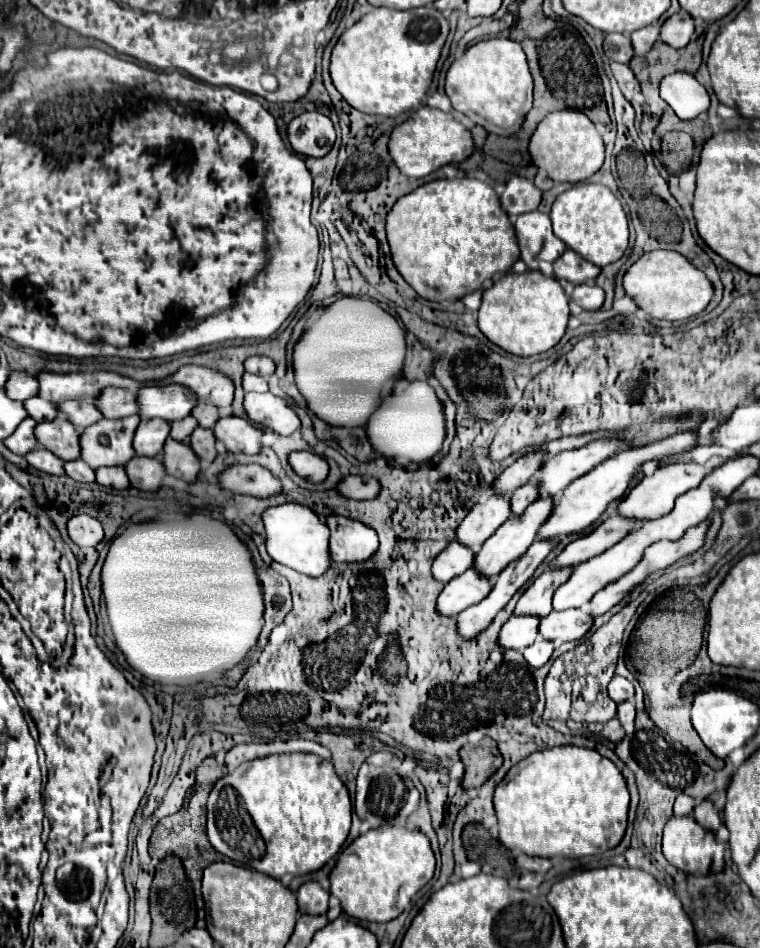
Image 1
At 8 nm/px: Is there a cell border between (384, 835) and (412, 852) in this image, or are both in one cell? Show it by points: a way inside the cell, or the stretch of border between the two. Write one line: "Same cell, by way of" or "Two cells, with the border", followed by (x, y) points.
Same cell, by way of (400, 839)

